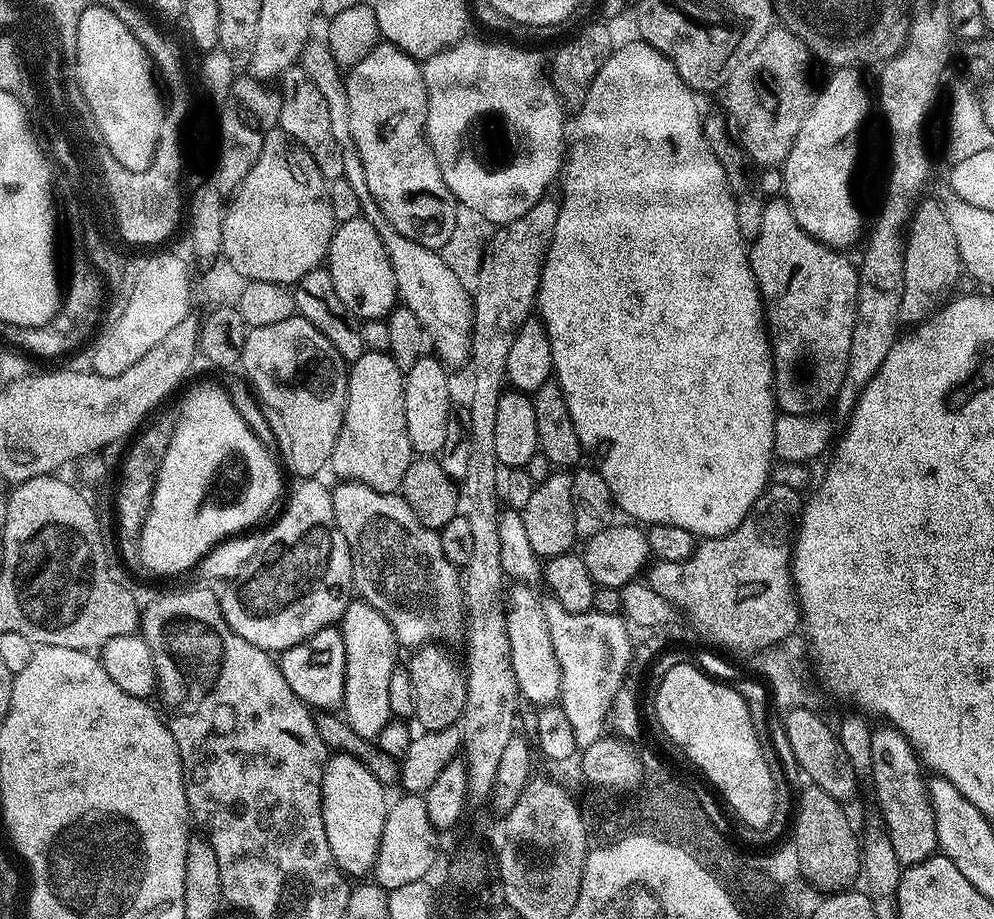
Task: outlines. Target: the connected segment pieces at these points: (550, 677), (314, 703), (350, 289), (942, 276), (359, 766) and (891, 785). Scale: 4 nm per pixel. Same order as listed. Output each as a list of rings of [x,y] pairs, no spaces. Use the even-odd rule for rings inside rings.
[[[520,586],[516,593],[506,600],[506,634],[510,638],[510,662],[512,663],[516,688],[521,697],[528,699],[535,706],[552,706],[559,701],[562,686],[562,670],[554,654],[554,642],[550,642],[550,626],[546,622],[546,610],[542,610],[542,599],[532,588]]]
[[[339,627],[323,628],[310,638],[298,642],[292,648],[279,653],[278,663],[290,690],[298,694],[312,710],[336,710],[344,702],[344,683],[346,682],[346,650]]]
[[[363,216],[336,225],[334,238],[330,238],[326,267],[338,298],[342,298],[342,306],[346,306],[353,317],[361,321],[378,320],[387,317],[397,307],[394,266],[390,266],[390,258],[386,254],[386,246],[382,246],[382,238],[378,238],[378,230],[374,230]]]
[[[932,198],[920,202],[917,222],[906,229],[904,245],[904,289],[900,319],[905,325],[923,324],[953,295],[952,287],[962,277],[957,239],[943,208]]]
[[[329,755],[328,765],[324,767],[324,773],[322,774],[322,822],[326,826],[326,842],[330,842],[330,850],[334,854],[336,864],[349,877],[355,878],[355,876],[362,875],[363,872],[371,873],[376,867],[376,859],[378,858],[380,843],[382,842],[382,832],[386,826],[386,818],[390,807],[390,799],[388,800],[388,796],[384,792],[387,792],[385,785],[380,784],[378,778],[374,778],[374,774],[370,774],[370,770],[366,770],[366,766],[361,760],[353,756]]]
[[[891,726],[872,728],[870,738],[873,772],[870,784],[876,791],[876,804],[884,819],[883,831],[894,848],[900,865],[917,864],[937,851],[934,812],[928,798],[926,775],[920,769],[922,760],[910,741]]]

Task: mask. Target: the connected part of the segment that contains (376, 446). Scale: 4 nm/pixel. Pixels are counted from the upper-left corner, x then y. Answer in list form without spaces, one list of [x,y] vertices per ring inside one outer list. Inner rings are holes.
[[[366,350],[362,354],[362,358],[351,361],[348,370],[346,410],[344,411],[342,430],[338,434],[338,442],[334,442],[330,461],[331,471],[336,471],[340,475],[341,481],[365,484],[370,486],[370,490],[392,494],[399,489],[402,478],[406,478],[406,470],[411,466],[413,459],[412,443],[406,430],[404,372],[388,352]]]

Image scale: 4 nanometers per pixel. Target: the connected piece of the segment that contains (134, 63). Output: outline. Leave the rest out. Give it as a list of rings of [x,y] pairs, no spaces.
[[[88,8],[82,14],[78,21],[76,74],[90,114],[109,152],[129,170],[144,171],[150,167],[155,157],[156,144],[162,139],[160,131],[164,128],[166,104],[164,100],[160,101],[160,92],[152,81],[154,64],[149,53],[130,32],[126,22],[118,18],[118,14],[105,8]]]

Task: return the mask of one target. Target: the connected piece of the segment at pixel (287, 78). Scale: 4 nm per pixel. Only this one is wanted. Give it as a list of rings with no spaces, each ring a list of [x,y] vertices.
[[[293,66],[282,73],[282,98],[279,128],[290,134],[314,158],[318,170],[322,170],[324,179],[331,182],[343,177],[342,151],[330,128],[330,115],[322,92],[318,90],[306,70],[301,66]]]

